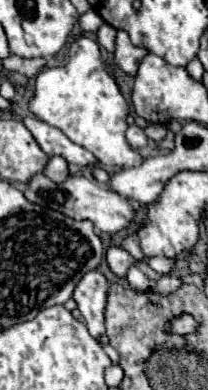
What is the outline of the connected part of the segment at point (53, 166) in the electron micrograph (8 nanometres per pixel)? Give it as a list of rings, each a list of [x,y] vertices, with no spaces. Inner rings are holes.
[[[51,156],[47,166],[45,166],[45,176],[51,178],[53,182],[61,184],[67,176],[69,176],[69,170],[67,170],[67,162],[61,158],[61,156]]]

